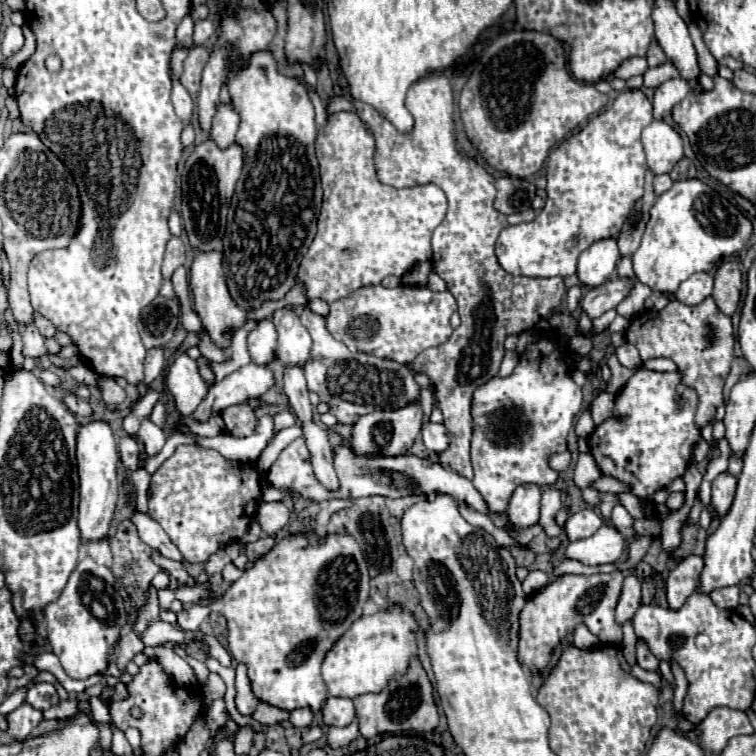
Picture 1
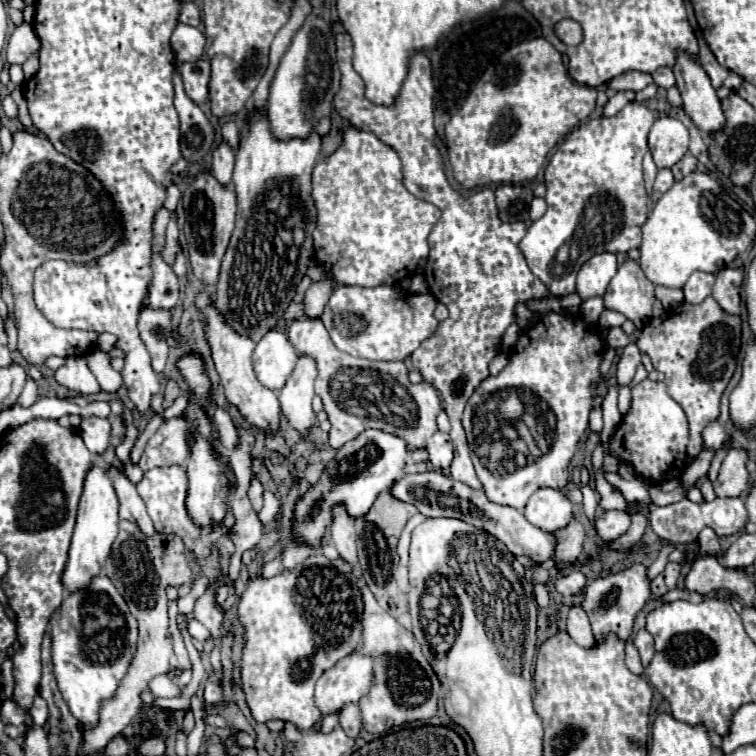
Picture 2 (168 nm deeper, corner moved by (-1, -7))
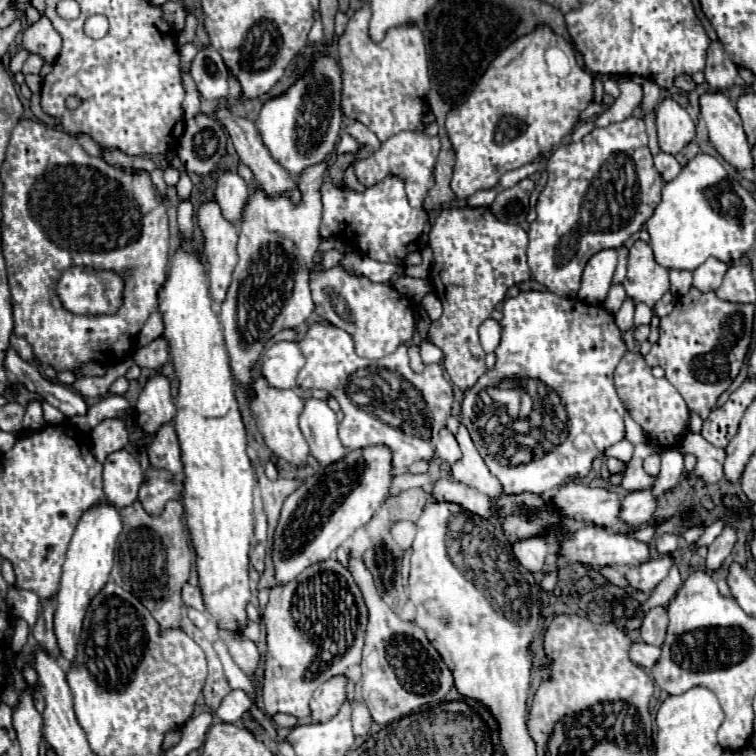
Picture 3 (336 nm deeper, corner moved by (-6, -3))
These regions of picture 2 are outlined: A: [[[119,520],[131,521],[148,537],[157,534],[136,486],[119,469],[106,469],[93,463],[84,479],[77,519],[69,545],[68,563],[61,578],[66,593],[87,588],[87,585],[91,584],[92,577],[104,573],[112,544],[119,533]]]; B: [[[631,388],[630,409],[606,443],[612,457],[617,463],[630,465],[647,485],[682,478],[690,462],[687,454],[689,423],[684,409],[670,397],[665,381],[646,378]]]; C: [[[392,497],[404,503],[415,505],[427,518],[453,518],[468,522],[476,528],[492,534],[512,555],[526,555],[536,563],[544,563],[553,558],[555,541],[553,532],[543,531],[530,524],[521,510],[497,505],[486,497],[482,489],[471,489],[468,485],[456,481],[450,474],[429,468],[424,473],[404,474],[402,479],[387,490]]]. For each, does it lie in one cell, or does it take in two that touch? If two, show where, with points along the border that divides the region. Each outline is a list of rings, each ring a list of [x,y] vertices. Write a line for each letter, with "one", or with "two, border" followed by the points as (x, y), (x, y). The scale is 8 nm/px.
A: two, border (108, 469), (117, 497), (119, 519)
B: one
C: one

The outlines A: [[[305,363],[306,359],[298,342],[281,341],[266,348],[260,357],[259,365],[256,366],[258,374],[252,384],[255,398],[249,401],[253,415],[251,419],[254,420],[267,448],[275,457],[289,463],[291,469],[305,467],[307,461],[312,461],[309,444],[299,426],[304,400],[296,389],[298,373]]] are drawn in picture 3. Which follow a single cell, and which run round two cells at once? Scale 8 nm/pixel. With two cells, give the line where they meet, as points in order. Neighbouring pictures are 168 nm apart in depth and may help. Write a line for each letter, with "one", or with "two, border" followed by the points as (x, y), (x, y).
A: two, border (259, 365), (258, 372), (268, 386), (295, 389)

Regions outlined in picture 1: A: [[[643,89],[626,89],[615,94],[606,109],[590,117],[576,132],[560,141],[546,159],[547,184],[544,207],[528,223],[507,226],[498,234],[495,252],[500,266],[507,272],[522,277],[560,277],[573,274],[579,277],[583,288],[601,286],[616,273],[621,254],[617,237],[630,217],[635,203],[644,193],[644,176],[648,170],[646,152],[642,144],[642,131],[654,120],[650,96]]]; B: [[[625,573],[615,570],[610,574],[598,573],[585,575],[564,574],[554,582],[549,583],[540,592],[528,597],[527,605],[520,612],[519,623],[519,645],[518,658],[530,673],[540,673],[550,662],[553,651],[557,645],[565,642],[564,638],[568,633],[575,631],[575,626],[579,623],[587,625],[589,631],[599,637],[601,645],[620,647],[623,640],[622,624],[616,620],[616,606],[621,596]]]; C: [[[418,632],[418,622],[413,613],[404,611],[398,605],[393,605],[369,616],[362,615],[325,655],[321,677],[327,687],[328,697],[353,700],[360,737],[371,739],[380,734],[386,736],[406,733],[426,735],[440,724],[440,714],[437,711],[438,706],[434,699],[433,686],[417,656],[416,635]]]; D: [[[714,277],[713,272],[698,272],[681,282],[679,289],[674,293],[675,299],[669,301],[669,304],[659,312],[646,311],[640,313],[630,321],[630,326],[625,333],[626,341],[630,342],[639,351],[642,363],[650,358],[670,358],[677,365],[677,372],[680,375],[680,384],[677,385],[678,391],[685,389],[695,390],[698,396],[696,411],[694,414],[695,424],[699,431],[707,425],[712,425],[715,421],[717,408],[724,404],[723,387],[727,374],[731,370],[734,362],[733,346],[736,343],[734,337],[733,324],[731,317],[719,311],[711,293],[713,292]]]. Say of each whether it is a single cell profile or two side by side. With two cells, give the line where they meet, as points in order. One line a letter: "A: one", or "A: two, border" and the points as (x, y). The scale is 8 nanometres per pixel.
A: two, border (616, 239), (614, 237), (605, 237), (587, 247), (577, 258), (576, 272)
B: one
C: two, border (416, 655), (409, 660), (402, 673), (394, 674), (377, 692), (363, 693), (351, 698)
D: two, border (710, 296), (705, 297), (694, 305), (688, 305), (675, 299)

